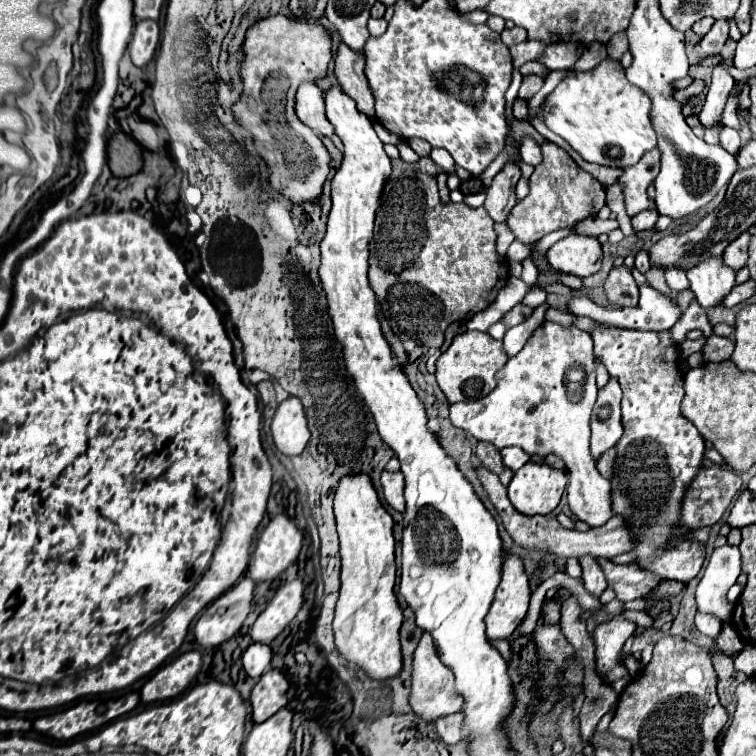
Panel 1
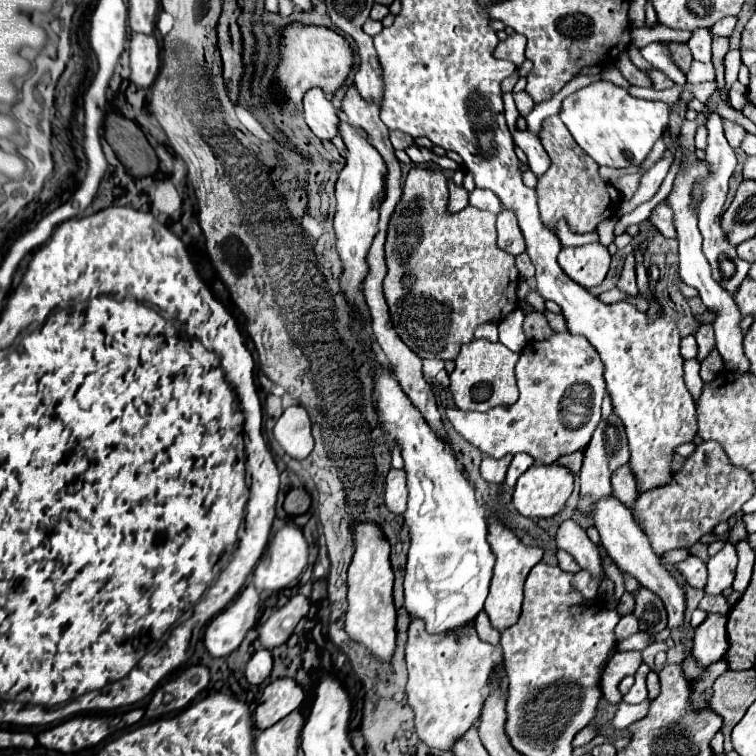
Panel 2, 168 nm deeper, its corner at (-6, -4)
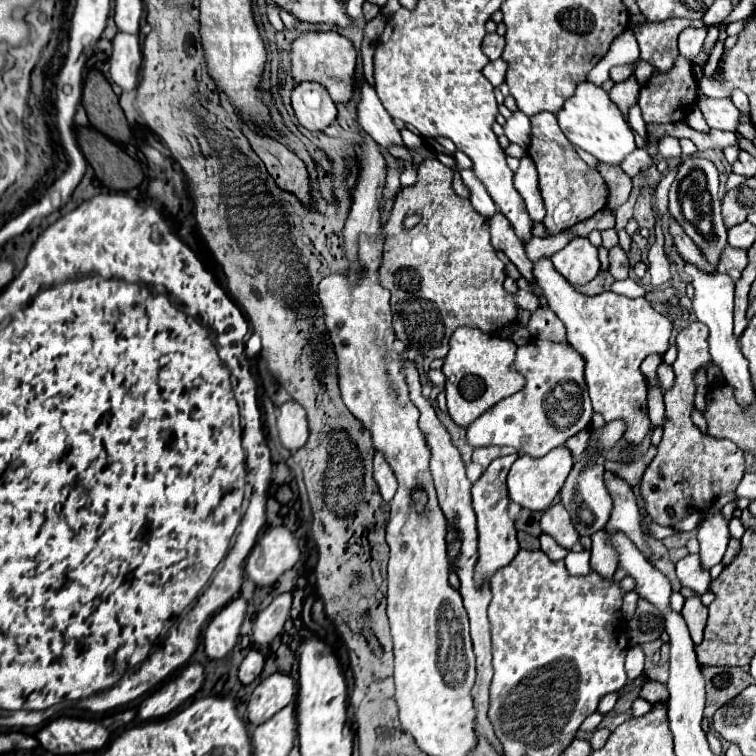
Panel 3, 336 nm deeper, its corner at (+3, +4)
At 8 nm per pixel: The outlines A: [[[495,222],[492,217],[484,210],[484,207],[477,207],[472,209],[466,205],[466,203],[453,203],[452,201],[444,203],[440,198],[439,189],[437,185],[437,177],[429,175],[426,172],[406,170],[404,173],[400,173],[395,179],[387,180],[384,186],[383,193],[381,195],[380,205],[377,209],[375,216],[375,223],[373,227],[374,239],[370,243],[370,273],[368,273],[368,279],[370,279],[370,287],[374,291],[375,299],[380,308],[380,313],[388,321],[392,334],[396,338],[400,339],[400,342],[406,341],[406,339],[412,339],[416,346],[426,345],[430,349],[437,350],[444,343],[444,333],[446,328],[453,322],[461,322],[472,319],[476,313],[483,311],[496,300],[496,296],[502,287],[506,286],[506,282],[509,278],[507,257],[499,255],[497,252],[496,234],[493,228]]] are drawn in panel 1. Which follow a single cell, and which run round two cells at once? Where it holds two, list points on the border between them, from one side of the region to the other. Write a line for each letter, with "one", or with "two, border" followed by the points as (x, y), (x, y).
A: one

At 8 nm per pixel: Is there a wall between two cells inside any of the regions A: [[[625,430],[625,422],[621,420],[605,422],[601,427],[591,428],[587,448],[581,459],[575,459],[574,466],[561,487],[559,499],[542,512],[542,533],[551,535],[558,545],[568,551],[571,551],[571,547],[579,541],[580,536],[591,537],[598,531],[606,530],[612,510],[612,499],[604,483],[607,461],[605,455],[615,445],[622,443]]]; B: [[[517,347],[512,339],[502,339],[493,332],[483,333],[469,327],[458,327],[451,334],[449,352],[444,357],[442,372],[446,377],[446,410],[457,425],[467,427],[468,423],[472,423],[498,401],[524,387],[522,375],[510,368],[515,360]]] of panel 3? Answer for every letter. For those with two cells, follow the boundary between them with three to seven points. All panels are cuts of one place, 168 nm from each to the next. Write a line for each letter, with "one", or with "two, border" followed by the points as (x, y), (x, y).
A: two, border (558, 499), (570, 516), (572, 525), (579, 536)
B: one

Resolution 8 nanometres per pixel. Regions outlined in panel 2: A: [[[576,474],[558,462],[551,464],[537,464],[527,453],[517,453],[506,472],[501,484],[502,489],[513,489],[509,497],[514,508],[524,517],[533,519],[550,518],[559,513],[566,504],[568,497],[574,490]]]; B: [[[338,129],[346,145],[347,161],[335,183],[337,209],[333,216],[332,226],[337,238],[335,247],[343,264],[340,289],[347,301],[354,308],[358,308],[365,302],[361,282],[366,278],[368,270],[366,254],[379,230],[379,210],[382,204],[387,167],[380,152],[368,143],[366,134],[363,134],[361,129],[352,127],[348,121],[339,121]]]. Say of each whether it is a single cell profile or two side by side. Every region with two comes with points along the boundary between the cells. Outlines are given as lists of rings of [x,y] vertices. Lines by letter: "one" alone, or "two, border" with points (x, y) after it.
A: two, border (535, 463), (516, 480), (513, 488)
B: one

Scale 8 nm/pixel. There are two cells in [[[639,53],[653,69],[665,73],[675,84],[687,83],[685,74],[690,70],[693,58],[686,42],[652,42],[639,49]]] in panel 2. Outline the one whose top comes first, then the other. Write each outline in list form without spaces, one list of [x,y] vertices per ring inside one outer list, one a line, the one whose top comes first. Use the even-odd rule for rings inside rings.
[[[670,41],[667,46],[669,46],[670,58],[674,60],[674,63],[677,64],[678,68],[681,68],[684,74],[687,74],[693,63],[688,44],[686,42],[676,43],[676,41]]]
[[[652,42],[650,45],[639,49],[639,53],[653,69],[665,73],[675,84],[682,86],[687,83],[688,80],[686,80],[681,68],[678,68],[674,60],[670,58],[669,46],[666,43]]]

